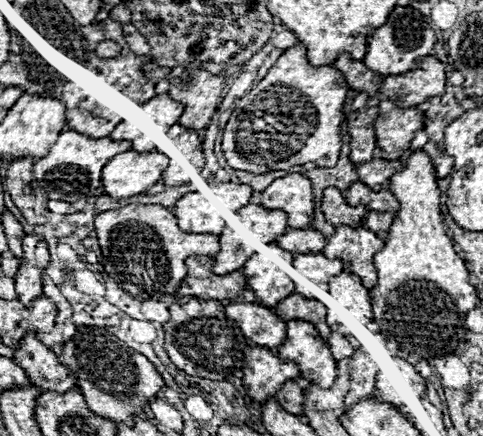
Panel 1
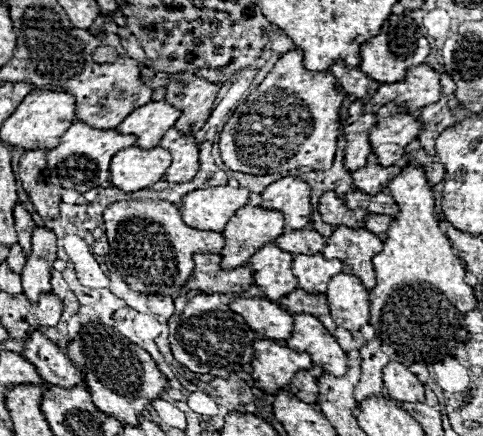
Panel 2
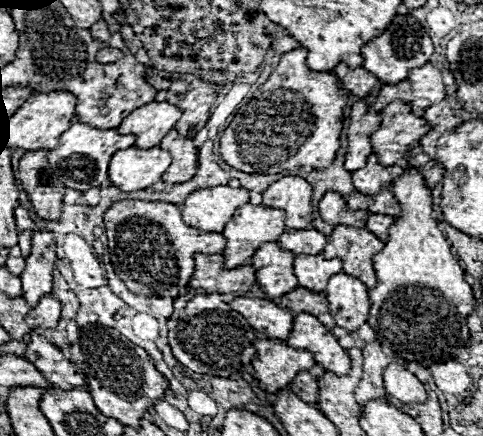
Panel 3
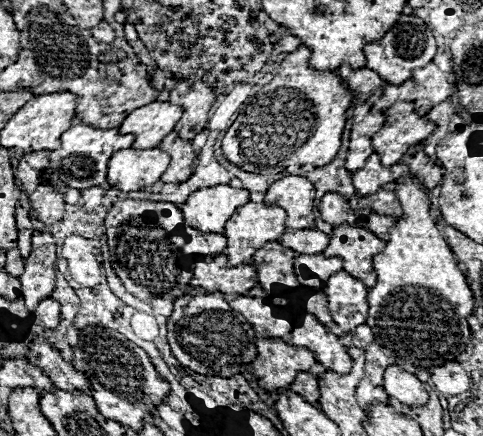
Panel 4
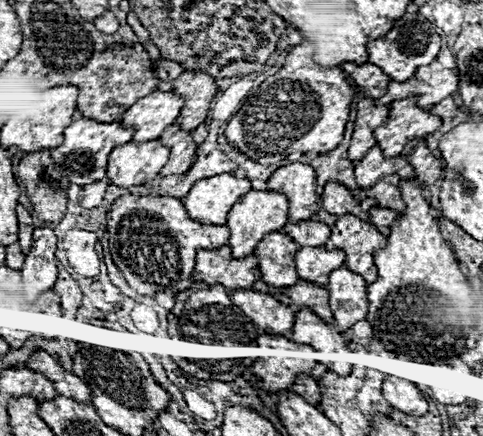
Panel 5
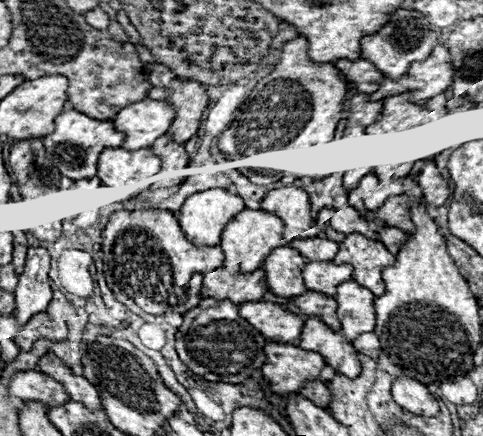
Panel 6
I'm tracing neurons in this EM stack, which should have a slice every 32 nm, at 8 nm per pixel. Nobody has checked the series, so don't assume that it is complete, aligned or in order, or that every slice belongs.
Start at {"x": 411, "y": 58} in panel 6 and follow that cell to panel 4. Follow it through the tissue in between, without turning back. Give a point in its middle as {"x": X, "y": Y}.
{"x": 409, "y": 44}

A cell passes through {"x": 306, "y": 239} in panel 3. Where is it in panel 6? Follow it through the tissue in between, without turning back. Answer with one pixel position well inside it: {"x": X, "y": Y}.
{"x": 315, "y": 249}

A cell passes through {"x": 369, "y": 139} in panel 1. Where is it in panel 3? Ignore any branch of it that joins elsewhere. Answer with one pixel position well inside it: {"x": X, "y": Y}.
{"x": 361, "y": 124}

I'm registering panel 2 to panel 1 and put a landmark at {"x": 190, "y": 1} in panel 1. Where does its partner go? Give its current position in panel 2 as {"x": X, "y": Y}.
{"x": 182, "y": 8}

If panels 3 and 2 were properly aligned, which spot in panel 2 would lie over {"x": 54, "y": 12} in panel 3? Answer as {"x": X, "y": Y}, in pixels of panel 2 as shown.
{"x": 54, "y": 12}

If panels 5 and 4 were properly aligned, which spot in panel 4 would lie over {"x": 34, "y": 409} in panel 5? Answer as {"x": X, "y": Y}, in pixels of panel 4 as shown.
{"x": 35, "y": 404}

